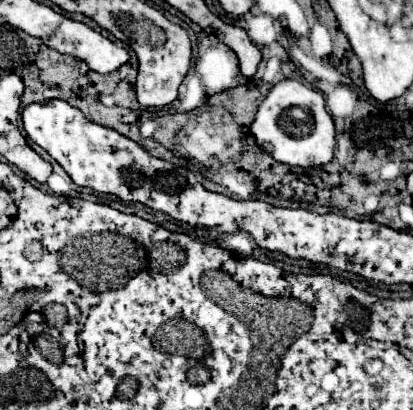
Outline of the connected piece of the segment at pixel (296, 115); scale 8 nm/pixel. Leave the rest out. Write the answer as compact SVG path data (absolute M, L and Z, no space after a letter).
M282 80L264 98L258 108L256 120L250 126L250 134L256 138L258 146L266 150L274 160L288 166L324 166L334 158L336 130L334 120L326 112L324 96L300 80Z

